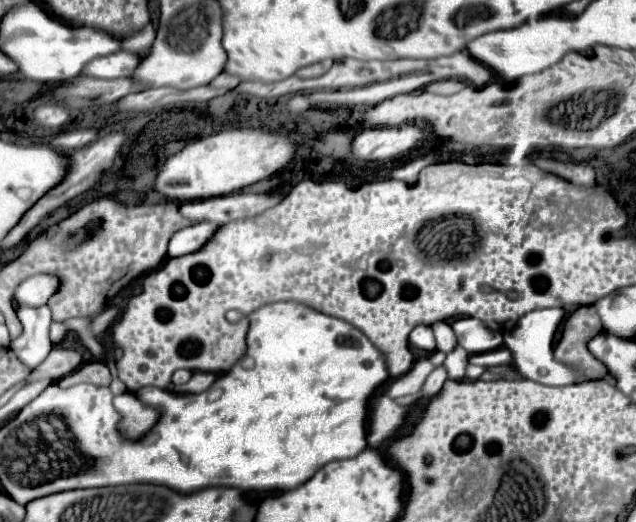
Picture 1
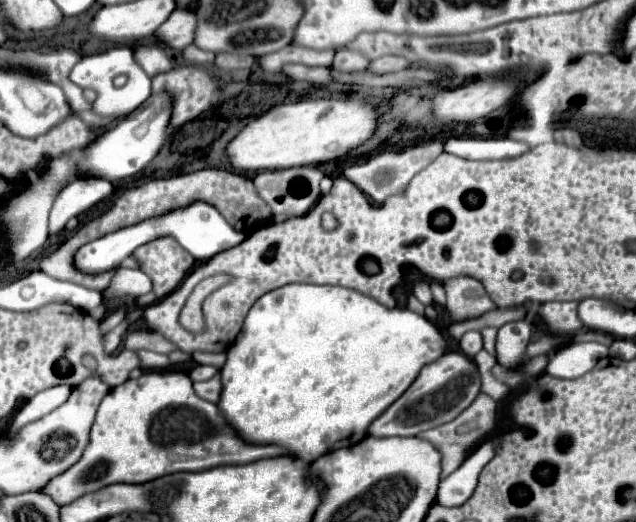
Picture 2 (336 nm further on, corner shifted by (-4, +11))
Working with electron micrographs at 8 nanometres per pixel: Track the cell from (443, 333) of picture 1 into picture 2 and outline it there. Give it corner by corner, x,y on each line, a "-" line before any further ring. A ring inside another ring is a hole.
416,282
414,284
414,296
424,304
424,306
432,306
434,300
432,300
432,292
430,292
430,286
428,282

